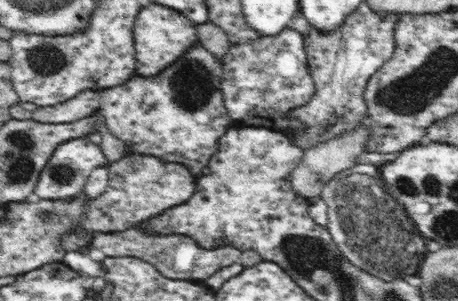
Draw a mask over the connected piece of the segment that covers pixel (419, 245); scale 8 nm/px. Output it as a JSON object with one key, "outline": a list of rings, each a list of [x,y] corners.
{"outline":[[[355,164],[342,170],[322,187],[319,197],[327,204],[326,229],[347,261],[384,281],[416,276],[428,252],[426,242],[408,220],[402,205],[387,191],[379,167]]]}

